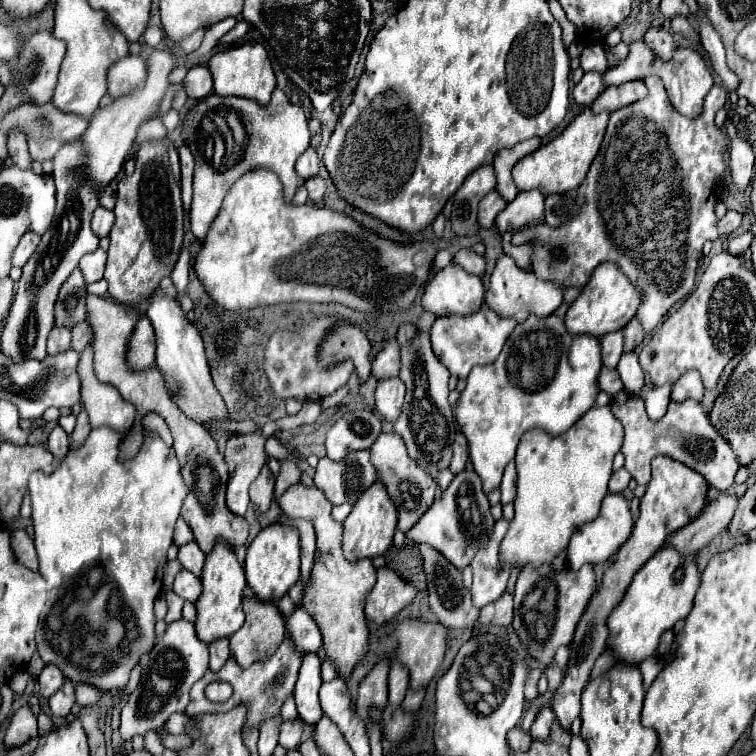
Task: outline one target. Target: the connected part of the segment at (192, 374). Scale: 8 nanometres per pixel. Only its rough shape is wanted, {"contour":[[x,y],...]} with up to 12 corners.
{"contour":[[161,288],[145,316],[181,410],[227,420],[203,340]]}

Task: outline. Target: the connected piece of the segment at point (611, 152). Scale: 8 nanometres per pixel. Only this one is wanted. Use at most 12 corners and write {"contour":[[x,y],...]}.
{"contour":[[659,78],[611,114],[579,216],[533,272],[583,288],[615,262],[645,332],[693,290],[729,142]]}

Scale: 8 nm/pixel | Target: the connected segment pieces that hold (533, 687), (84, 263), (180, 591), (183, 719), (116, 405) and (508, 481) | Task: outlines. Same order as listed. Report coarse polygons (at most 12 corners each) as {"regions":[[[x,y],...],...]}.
{"regions":[[[531,669],[525,685],[525,698],[528,701],[538,696],[537,683],[542,672]],[[103,250],[87,254],[79,268],[85,284],[103,278],[107,254]],[[181,570],[173,592],[187,602],[197,602],[201,580]],[[171,716],[165,728],[169,734],[181,734],[189,722],[187,716]],[[93,352],[79,360],[81,400],[91,428],[127,432],[135,408],[117,388],[97,382]],[[509,462],[501,480],[501,504],[515,498],[515,462]]]}

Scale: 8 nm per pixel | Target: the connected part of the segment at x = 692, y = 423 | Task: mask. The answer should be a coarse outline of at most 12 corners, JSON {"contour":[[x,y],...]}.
{"contour":[[641,398],[613,406],[625,468],[647,486],[669,456],[725,492],[739,468],[695,400],[651,422]]}

